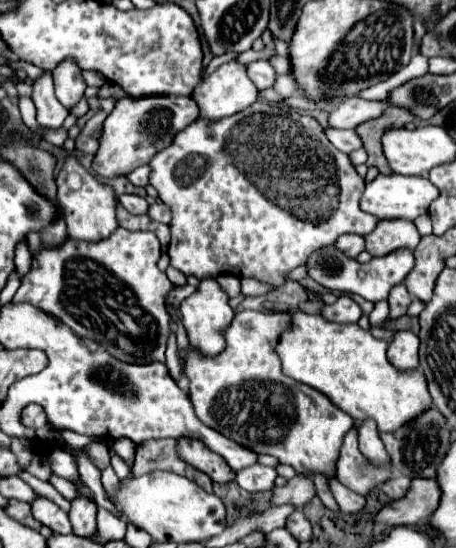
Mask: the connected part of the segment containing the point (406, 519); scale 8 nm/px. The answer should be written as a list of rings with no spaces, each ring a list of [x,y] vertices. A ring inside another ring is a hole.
[[[416,477],[412,479],[412,485],[408,493],[398,499],[388,503],[382,511],[378,511],[376,521],[378,523],[390,523],[390,525],[426,525],[432,511],[436,511],[440,503],[440,485],[436,479],[422,479]]]

